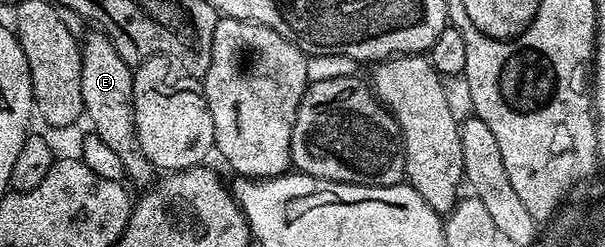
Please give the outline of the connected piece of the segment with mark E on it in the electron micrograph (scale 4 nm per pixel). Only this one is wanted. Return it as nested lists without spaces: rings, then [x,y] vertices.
[[[92,31],[84,37],[80,58],[82,59],[82,103],[87,120],[92,120],[91,128],[100,136],[102,143],[106,143],[106,147],[118,151],[129,182],[132,180],[134,184],[140,185],[139,187],[151,186],[154,181],[154,176],[152,177],[154,166],[146,159],[146,155],[142,155],[142,151],[136,148],[136,119],[132,111],[133,66],[126,64],[122,55],[118,55],[112,40],[102,31]]]

